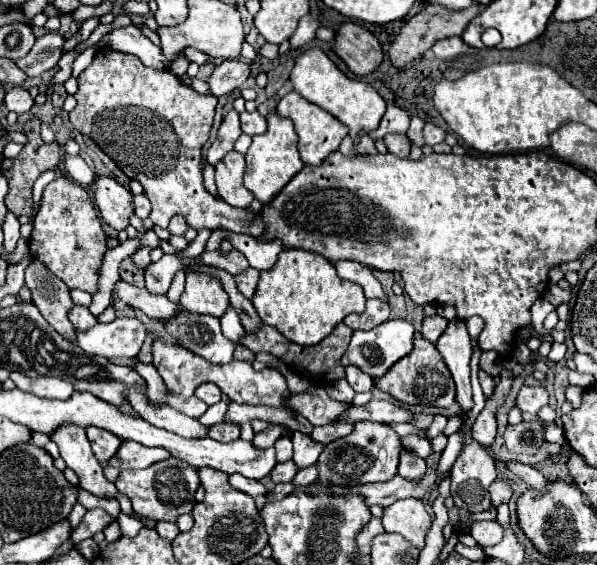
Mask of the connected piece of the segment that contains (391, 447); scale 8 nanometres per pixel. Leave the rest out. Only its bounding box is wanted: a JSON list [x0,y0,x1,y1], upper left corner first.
[318,421,402,487]

